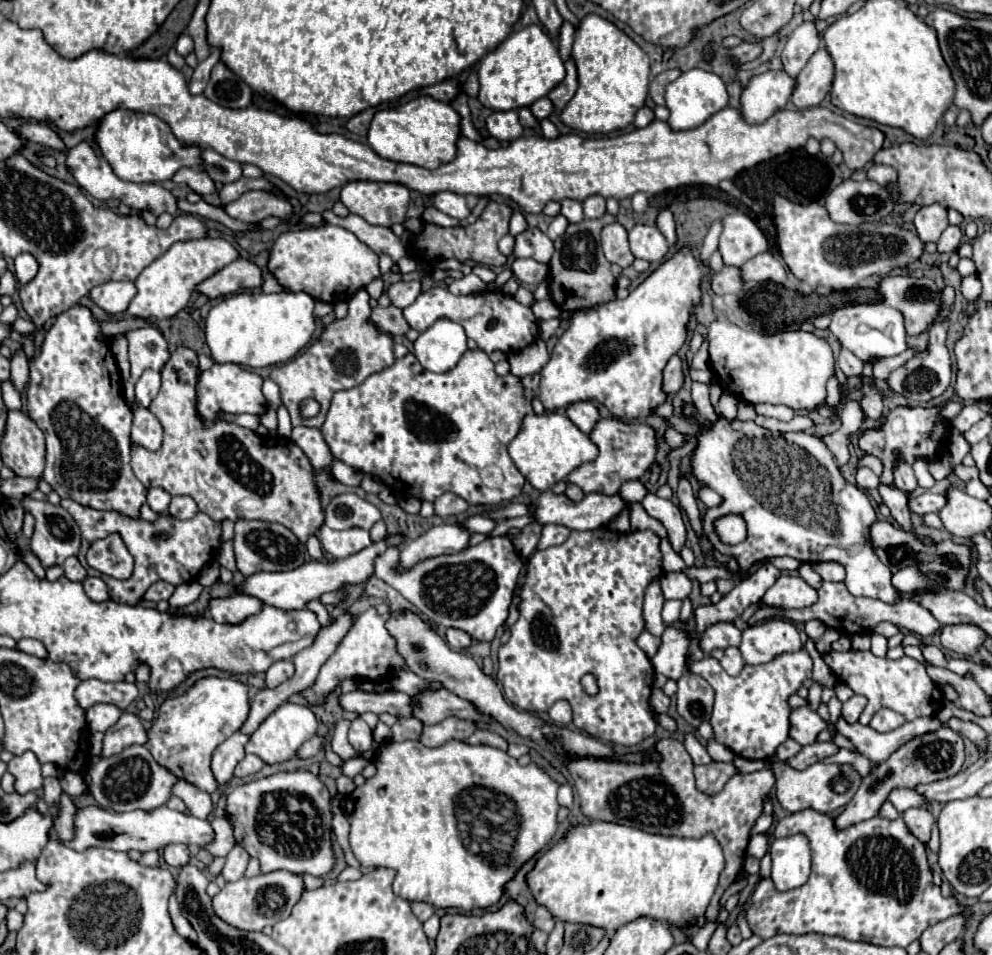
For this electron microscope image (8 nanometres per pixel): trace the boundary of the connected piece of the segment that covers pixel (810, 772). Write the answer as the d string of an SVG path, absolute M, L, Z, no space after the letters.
M771 757L769 769L775 775L775 795L783 809L795 813L803 809L815 809L819 813L833 813L839 807L847 805L861 785L861 775L851 765L837 765L837 763L815 763L805 771L797 771L789 767L785 761Z

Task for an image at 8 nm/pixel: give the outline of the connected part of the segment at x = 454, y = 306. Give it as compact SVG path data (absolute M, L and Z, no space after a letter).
M435 285L431 289L423 291L409 307L403 309L403 315L405 315L407 323L413 329L417 329L419 333L427 331L437 319L451 319L451 321L463 325L467 337L477 341L479 349L485 353L491 353L495 349L499 349L507 355L515 353L527 345L531 345L539 333L537 319L535 319L531 307L521 305L513 297L503 295L503 293L489 293L489 291L457 297L457 295L449 293L445 285Z

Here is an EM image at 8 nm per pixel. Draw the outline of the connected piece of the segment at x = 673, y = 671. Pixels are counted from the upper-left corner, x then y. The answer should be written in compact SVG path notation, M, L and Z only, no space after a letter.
M667 625L661 639L661 649L651 659L651 663L657 673L663 673L667 679L679 681L679 677L685 673L685 655L689 649L689 639L685 631L675 625Z

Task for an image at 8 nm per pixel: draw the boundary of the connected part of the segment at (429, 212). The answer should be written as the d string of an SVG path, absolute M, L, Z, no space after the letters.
M430 206L424 209L422 220L426 223L435 224L441 227L460 226L459 220L442 213L434 206Z

